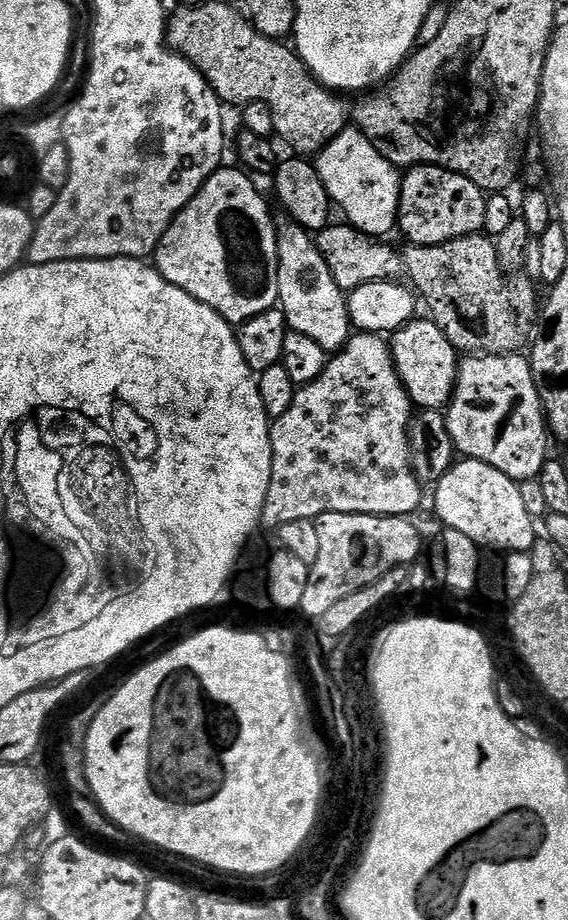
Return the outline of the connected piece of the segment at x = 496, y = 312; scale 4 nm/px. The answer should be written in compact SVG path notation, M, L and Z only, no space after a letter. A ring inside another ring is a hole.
M487 235L463 236L460 240L451 240L445 244L408 246L408 249L403 249L402 255L404 272L412 279L411 287L418 293L419 299L423 303L424 300L428 303L427 315L440 327L442 334L446 334L446 338L450 338L457 353L507 356L519 353L523 349L520 347L524 343L524 347L529 343L538 324L536 292L524 274L506 278L500 267L495 243Z

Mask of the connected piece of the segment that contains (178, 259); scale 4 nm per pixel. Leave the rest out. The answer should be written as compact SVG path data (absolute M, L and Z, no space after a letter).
M227 166L221 167L203 186L201 186L200 193L172 219L172 225L166 230L166 234L160 240L160 244L157 246L154 253L154 267L157 272L162 274L162 278L166 278L166 282L170 282L174 286L186 290L186 294L190 294L194 298L198 298L198 302L210 306L210 310L214 310L223 320L227 320L228 323L233 326L246 323L250 318L254 318L254 314L262 314L266 310L277 307L280 298L276 220L274 219L274 215L272 216L271 210L268 209L268 204L264 201L263 194L256 189L255 182L257 183L257 181L253 179L247 171L241 170L239 167L236 168L227 168Z

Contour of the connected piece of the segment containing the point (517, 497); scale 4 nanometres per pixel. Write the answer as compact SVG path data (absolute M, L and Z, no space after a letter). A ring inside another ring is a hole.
M461 459L453 463L449 472L434 486L436 512L444 528L462 530L481 549L497 548L503 554L514 552L531 553L537 543L534 517L522 503L520 484L506 478L502 470L486 466L486 462Z

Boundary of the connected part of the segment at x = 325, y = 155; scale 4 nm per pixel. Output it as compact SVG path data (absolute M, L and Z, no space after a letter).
M349 126L315 157L314 163L322 182L337 209L344 211L343 219L359 232L373 238L387 237L391 228L395 229L400 215L401 169L390 163L363 132Z

